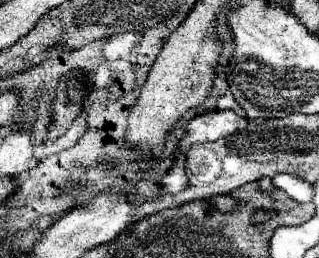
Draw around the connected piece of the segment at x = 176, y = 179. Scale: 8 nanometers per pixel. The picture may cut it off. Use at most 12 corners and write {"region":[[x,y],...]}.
{"region":[[178,148],[172,168],[162,176],[170,192],[188,186],[184,176],[184,148]]}

